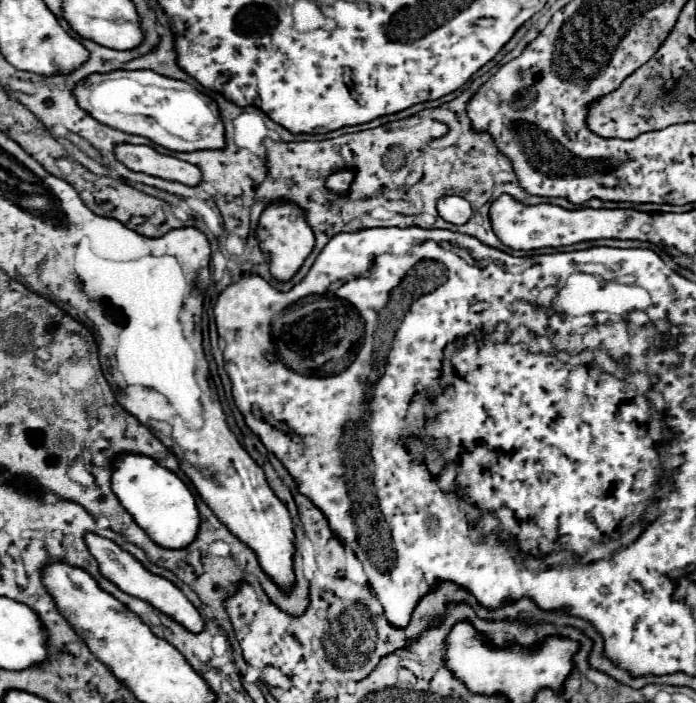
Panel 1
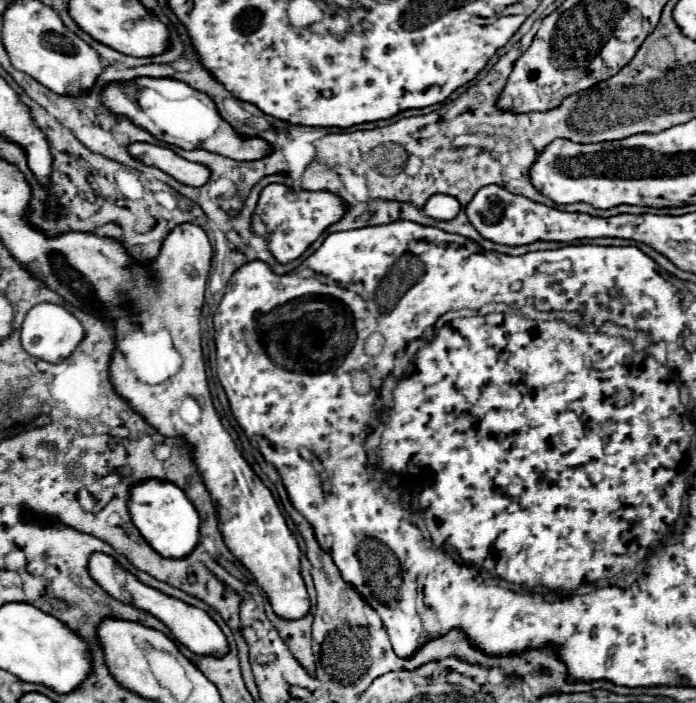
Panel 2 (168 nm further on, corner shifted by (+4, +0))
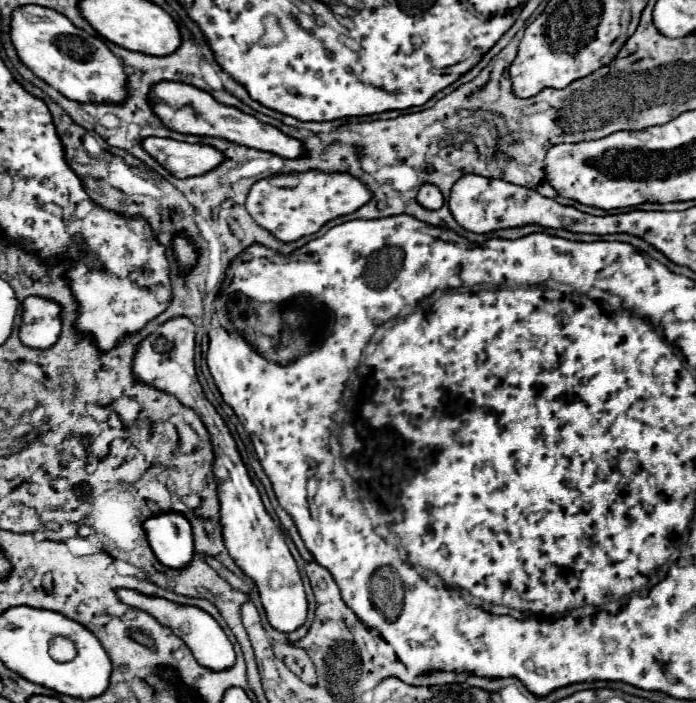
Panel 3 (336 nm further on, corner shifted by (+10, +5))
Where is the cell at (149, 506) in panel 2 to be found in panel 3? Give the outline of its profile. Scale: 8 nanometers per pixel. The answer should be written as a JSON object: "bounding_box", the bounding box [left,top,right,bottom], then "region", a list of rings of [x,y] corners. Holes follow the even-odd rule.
{"bounding_box":[144,510,192,568],"region":[[[170,510],[146,518],[144,532],[152,552],[164,566],[184,568],[192,560],[192,526],[182,512]]]}

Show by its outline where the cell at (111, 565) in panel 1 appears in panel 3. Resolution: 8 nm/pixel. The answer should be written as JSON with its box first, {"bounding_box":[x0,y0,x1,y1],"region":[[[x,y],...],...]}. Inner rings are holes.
{"bounding_box":[116,588,236,670],"region":[[[118,588],[116,596],[120,598],[120,602],[148,612],[162,626],[170,628],[180,640],[184,640],[184,644],[192,650],[192,654],[196,656],[196,660],[202,666],[212,668],[212,670],[226,670],[226,668],[230,668],[234,664],[234,658],[236,658],[234,648],[232,648],[228,636],[224,634],[224,630],[220,628],[220,624],[208,612],[204,612],[204,610],[200,610],[196,606],[184,606],[184,604],[176,604],[172,600],[166,600],[166,598],[148,596],[148,594],[142,594],[138,590],[132,590],[132,588]]]}

